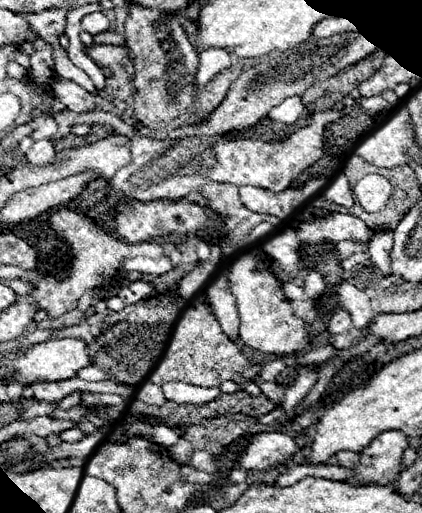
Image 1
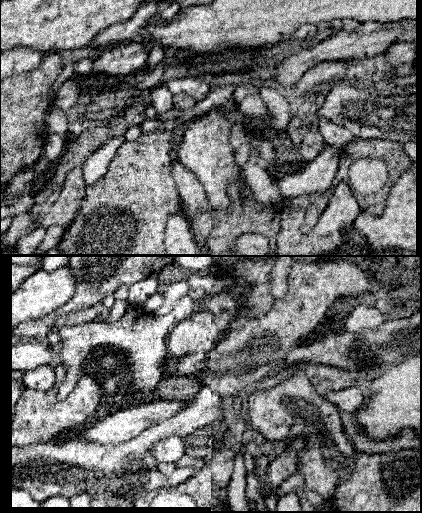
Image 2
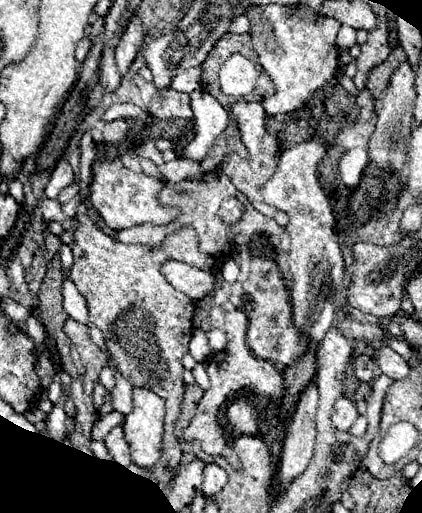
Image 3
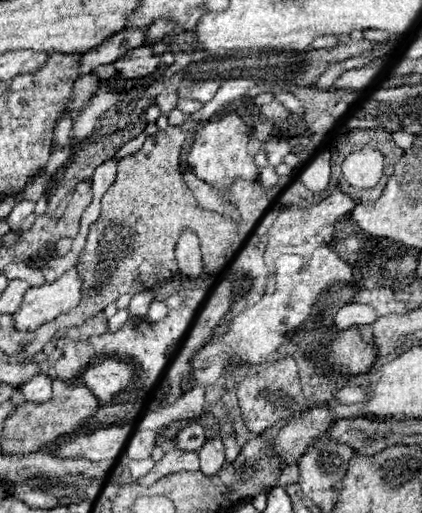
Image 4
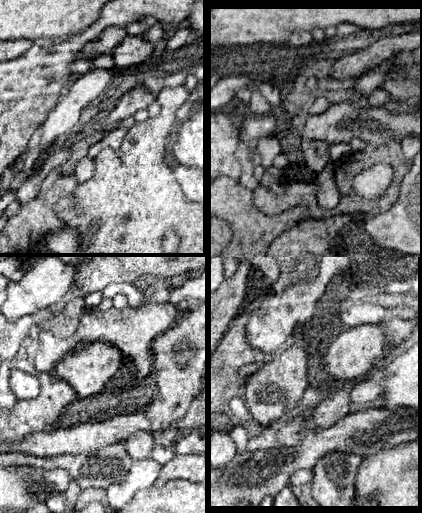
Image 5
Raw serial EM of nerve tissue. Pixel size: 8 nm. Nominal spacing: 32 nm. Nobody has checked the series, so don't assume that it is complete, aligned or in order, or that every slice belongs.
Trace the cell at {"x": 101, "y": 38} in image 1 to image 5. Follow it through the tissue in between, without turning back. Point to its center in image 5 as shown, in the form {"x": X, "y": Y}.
{"x": 303, "y": 478}

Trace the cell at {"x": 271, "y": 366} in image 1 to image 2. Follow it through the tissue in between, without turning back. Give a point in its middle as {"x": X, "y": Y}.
{"x": 217, "y": 97}

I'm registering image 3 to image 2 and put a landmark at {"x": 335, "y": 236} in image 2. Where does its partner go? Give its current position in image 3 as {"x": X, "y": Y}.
{"x": 270, "y": 138}

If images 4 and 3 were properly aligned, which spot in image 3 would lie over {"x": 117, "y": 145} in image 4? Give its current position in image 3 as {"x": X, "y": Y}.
{"x": 57, "y": 276}

